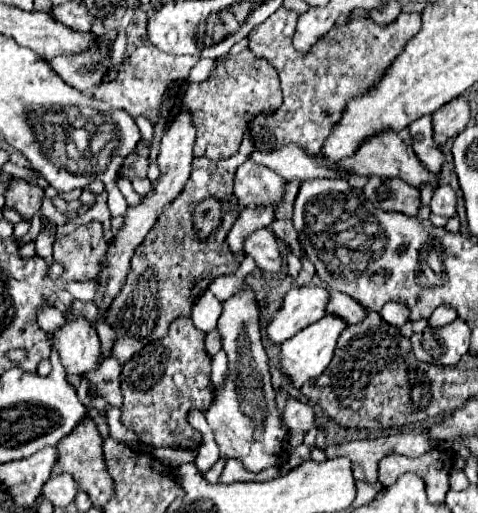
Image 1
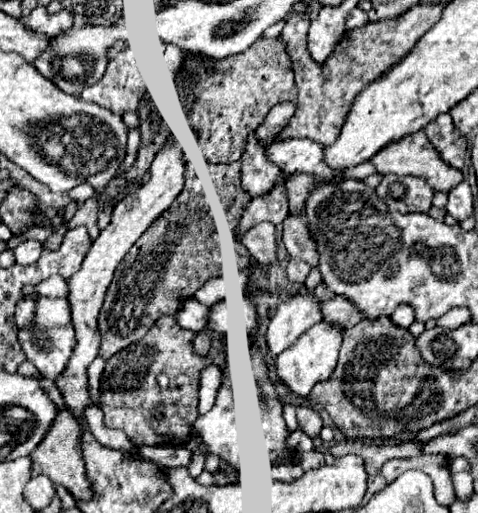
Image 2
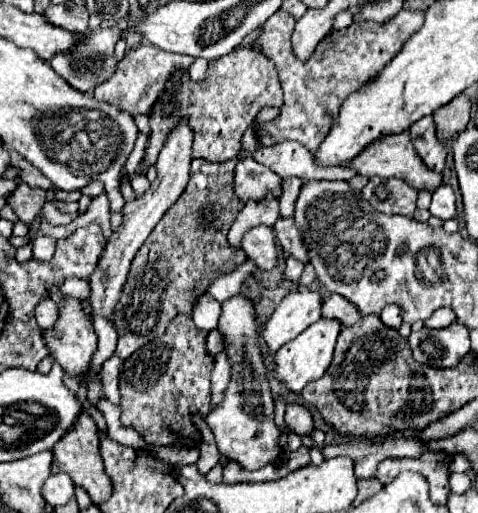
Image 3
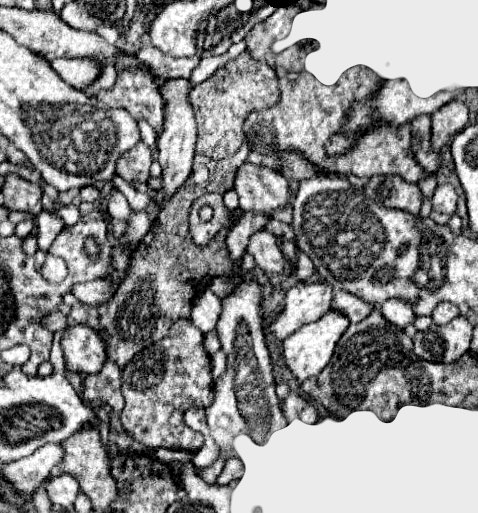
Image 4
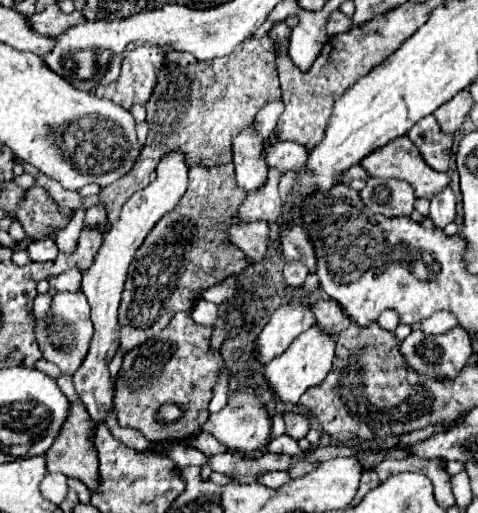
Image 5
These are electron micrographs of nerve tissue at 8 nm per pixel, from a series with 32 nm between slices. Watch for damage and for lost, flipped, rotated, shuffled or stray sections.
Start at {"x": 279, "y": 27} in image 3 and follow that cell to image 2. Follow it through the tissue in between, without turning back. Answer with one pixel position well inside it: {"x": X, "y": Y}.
{"x": 326, "y": 90}

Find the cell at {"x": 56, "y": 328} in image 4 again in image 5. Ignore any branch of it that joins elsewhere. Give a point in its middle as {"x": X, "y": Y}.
{"x": 41, "y": 306}

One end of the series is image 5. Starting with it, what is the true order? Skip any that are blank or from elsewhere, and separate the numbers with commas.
5, 2, 3, 1, 4

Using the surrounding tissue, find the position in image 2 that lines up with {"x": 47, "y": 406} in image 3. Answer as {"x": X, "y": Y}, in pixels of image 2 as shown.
{"x": 29, "y": 409}

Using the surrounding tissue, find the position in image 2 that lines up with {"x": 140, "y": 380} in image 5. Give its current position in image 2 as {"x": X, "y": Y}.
{"x": 123, "y": 383}

